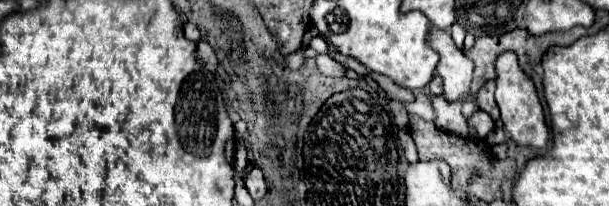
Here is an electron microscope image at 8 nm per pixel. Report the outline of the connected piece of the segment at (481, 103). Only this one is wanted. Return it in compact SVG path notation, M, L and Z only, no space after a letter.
M488 81L488 83L484 83L484 87L478 91L478 95L476 95L476 105L482 109L482 111L486 111L492 119L498 119L500 117L500 111L498 111L498 105L496 105L496 101L494 101L494 81Z

